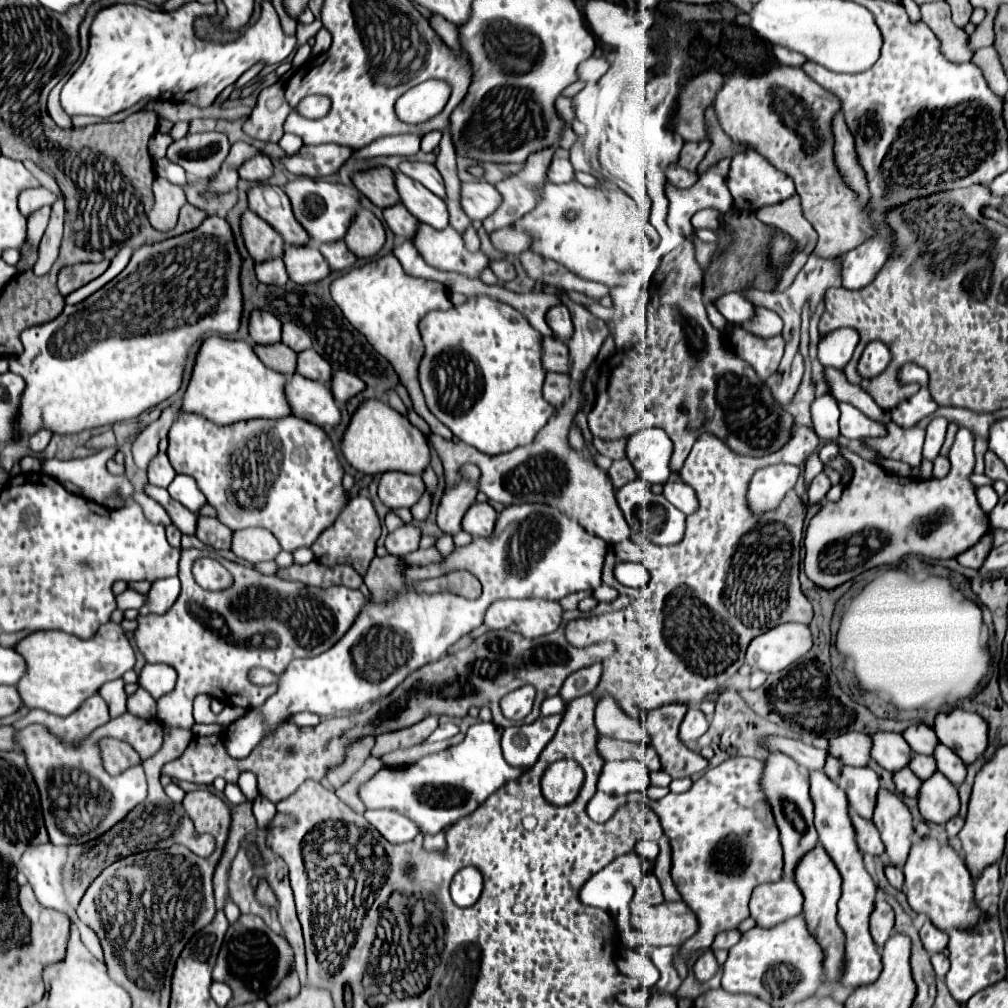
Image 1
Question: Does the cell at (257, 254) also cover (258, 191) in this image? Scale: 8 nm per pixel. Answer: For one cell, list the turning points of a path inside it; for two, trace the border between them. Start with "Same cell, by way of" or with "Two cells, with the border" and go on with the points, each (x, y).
Two cells, with the border (249, 210), (259, 215), (272, 229), (275, 229), (283, 236), (285, 245)

